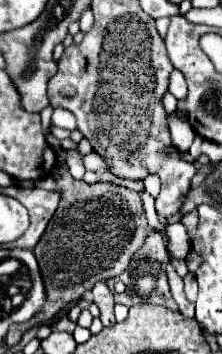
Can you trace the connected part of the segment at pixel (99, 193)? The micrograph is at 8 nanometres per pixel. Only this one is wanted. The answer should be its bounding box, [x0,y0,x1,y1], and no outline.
[33,163,147,299]

